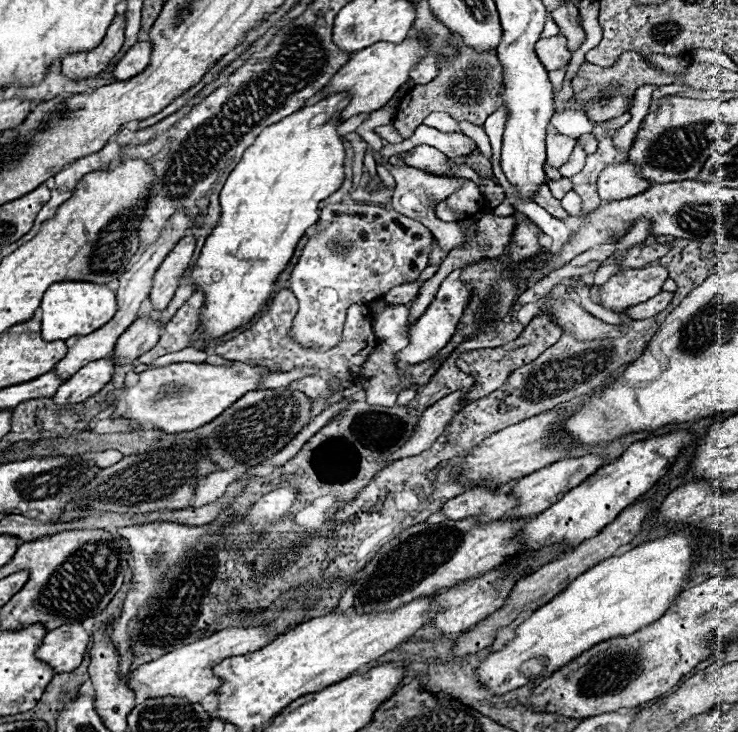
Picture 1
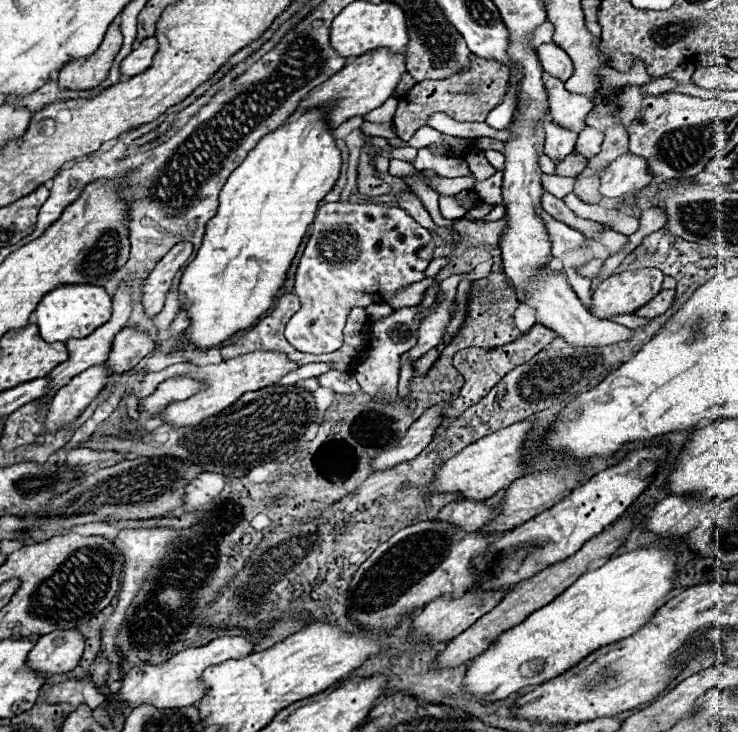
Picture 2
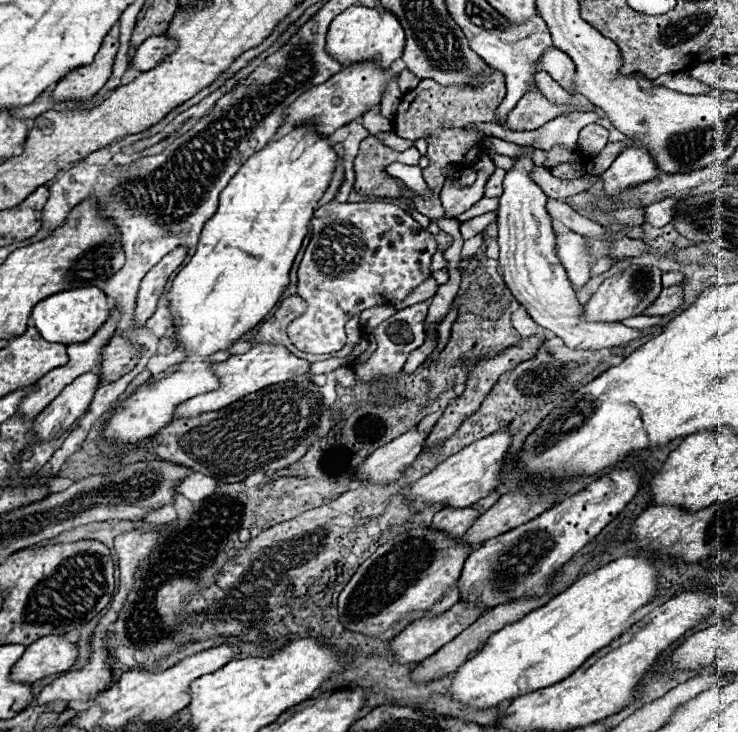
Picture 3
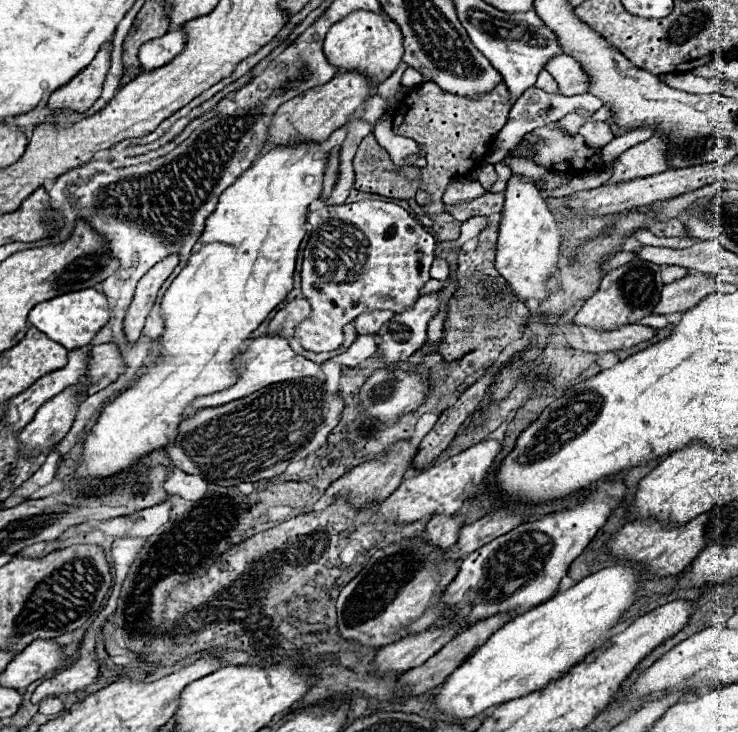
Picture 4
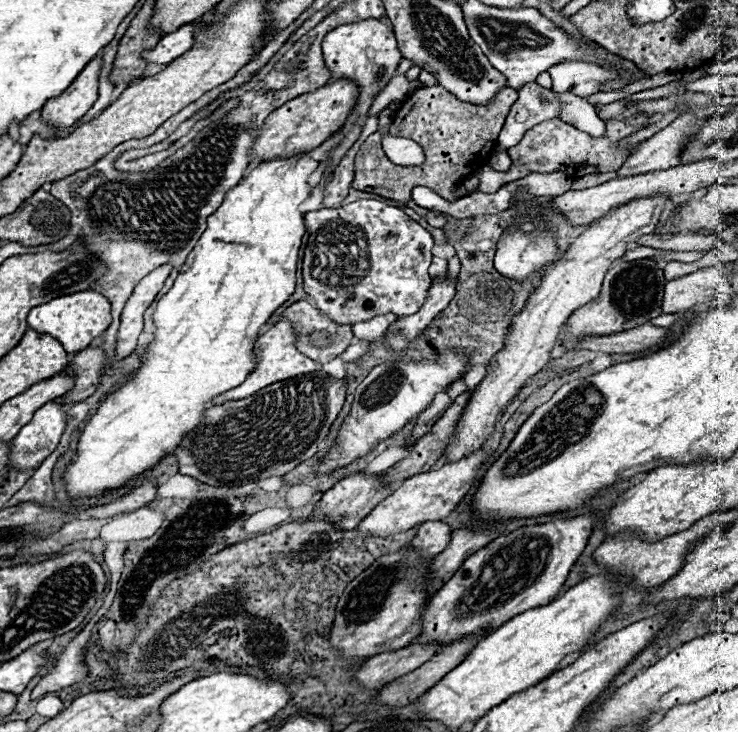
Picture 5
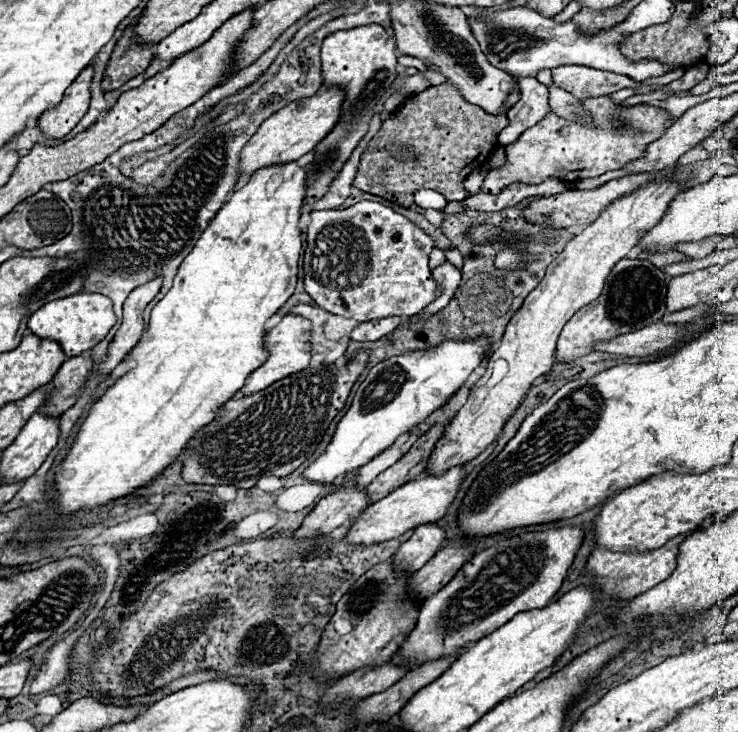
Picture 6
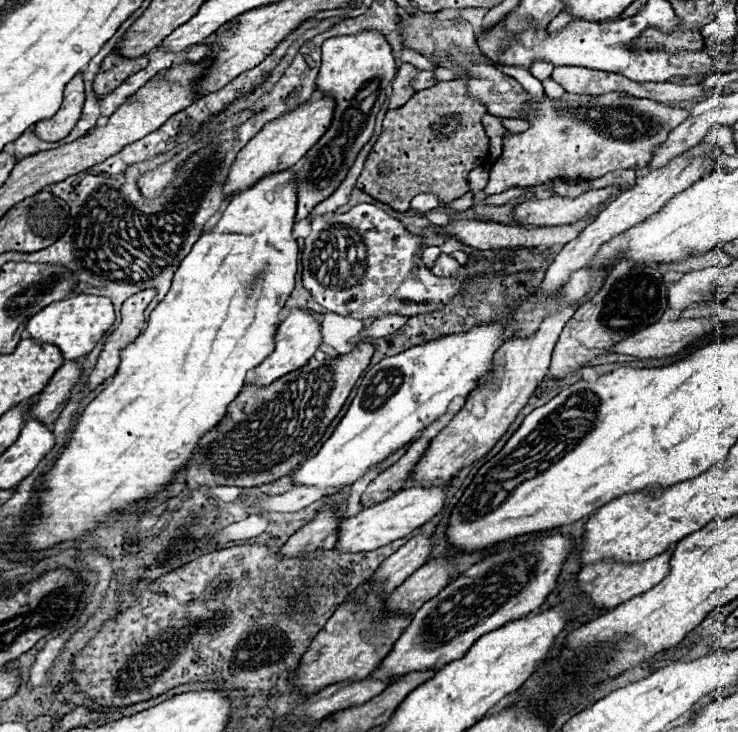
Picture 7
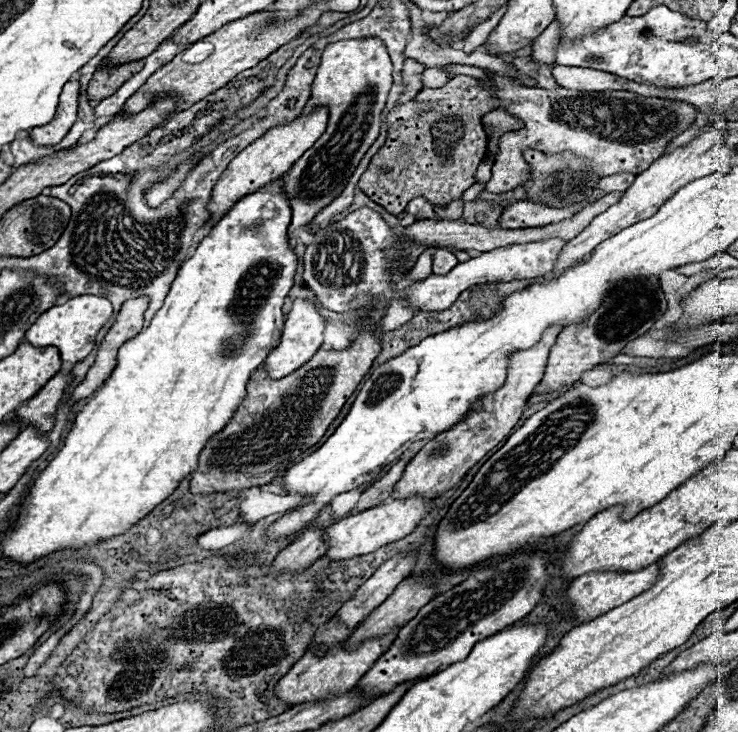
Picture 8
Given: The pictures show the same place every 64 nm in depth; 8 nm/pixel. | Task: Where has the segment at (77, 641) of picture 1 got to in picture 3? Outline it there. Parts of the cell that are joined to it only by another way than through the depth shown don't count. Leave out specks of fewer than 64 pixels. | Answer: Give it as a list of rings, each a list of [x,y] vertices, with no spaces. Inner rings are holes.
[[[48,634],[28,646],[24,656],[12,668],[12,680],[36,682],[48,674],[68,672],[78,658],[78,644],[66,640],[66,634]]]

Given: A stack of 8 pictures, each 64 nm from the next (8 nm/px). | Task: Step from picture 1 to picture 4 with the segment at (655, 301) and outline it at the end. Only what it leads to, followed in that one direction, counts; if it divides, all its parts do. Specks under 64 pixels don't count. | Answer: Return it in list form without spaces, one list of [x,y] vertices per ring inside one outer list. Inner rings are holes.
[[[696,273],[695,276],[686,276],[682,280],[666,284],[654,308],[654,314],[672,314],[692,308],[710,292],[714,292],[712,277],[712,275],[703,276],[701,273]]]

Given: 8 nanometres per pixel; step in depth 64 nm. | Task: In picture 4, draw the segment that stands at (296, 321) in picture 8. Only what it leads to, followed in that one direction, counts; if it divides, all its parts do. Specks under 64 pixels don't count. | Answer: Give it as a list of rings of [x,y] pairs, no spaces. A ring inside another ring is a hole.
[[[262,336],[262,338],[254,338],[254,342],[246,348],[246,352],[242,352],[240,356],[234,358],[236,364],[236,372],[238,372],[238,380],[236,384],[232,384],[230,388],[222,390],[222,392],[214,392],[208,396],[200,396],[196,398],[190,406],[188,406],[188,414],[194,414],[202,408],[216,408],[216,406],[224,406],[232,400],[240,400],[244,396],[250,396],[252,392],[266,388],[270,384],[276,382],[284,382],[284,380],[294,380],[294,378],[302,378],[302,376],[314,376],[322,382],[325,381],[325,375],[321,368],[318,368],[316,362],[306,360],[304,356],[298,356],[284,338],[278,336]]]

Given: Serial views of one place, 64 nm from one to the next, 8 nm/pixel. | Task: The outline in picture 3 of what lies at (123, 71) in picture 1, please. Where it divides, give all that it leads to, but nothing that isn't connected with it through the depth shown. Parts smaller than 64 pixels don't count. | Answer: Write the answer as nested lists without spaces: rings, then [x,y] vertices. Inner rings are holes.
[[[150,36],[138,46],[134,56],[128,60],[128,68],[136,72],[146,72],[148,68],[154,68],[156,62],[166,54],[170,54],[174,48],[176,48],[174,40],[166,36]]]

